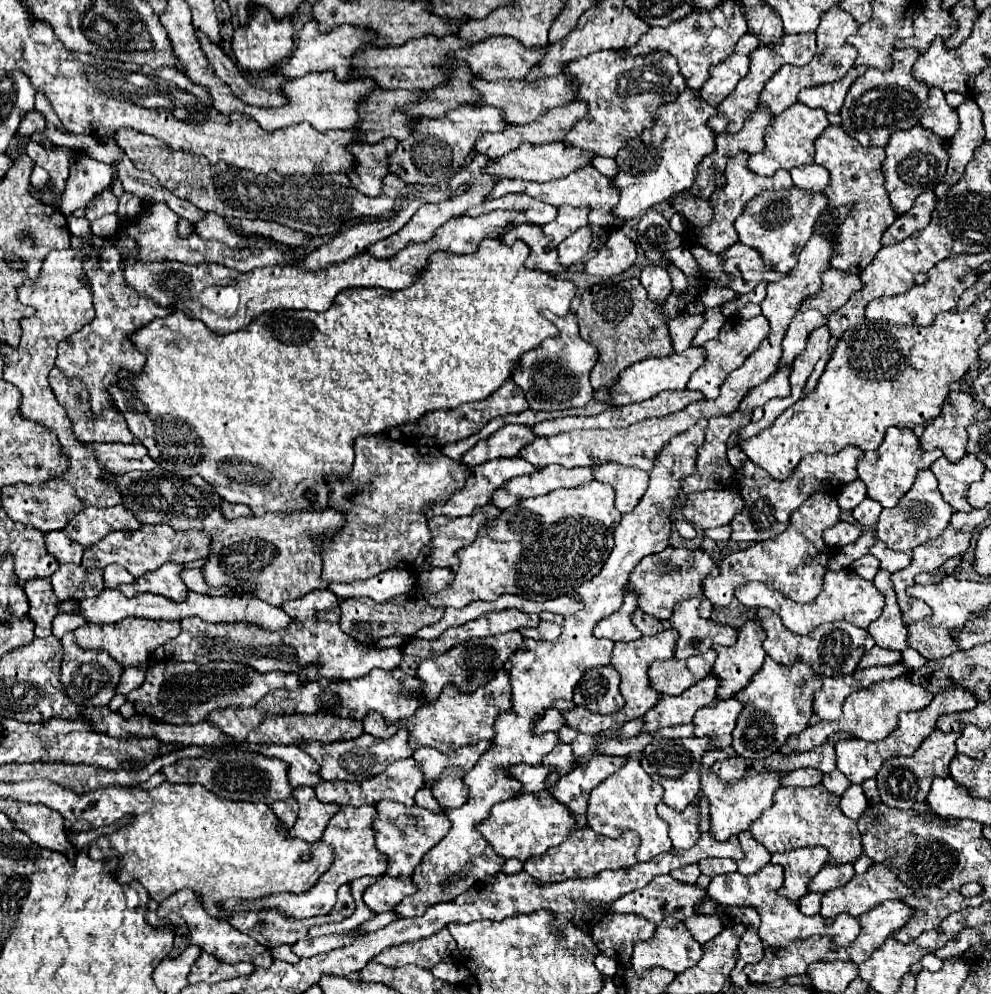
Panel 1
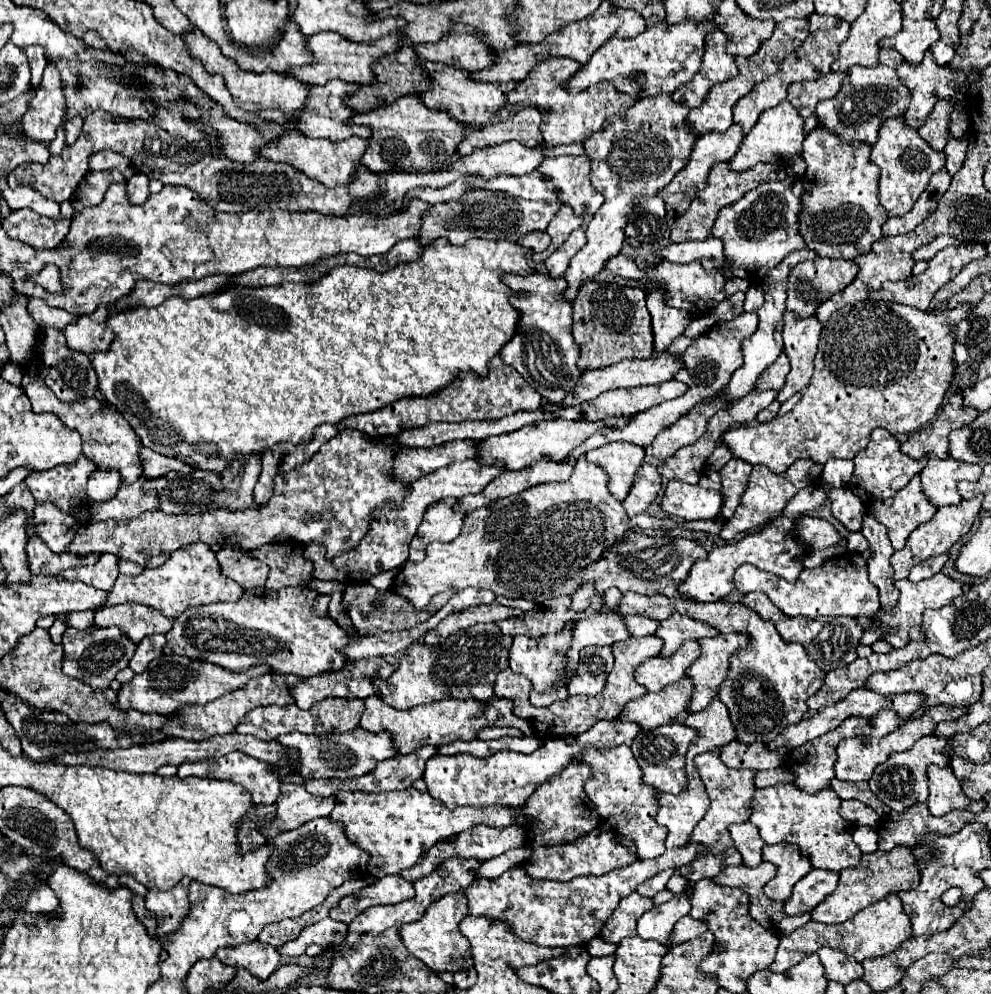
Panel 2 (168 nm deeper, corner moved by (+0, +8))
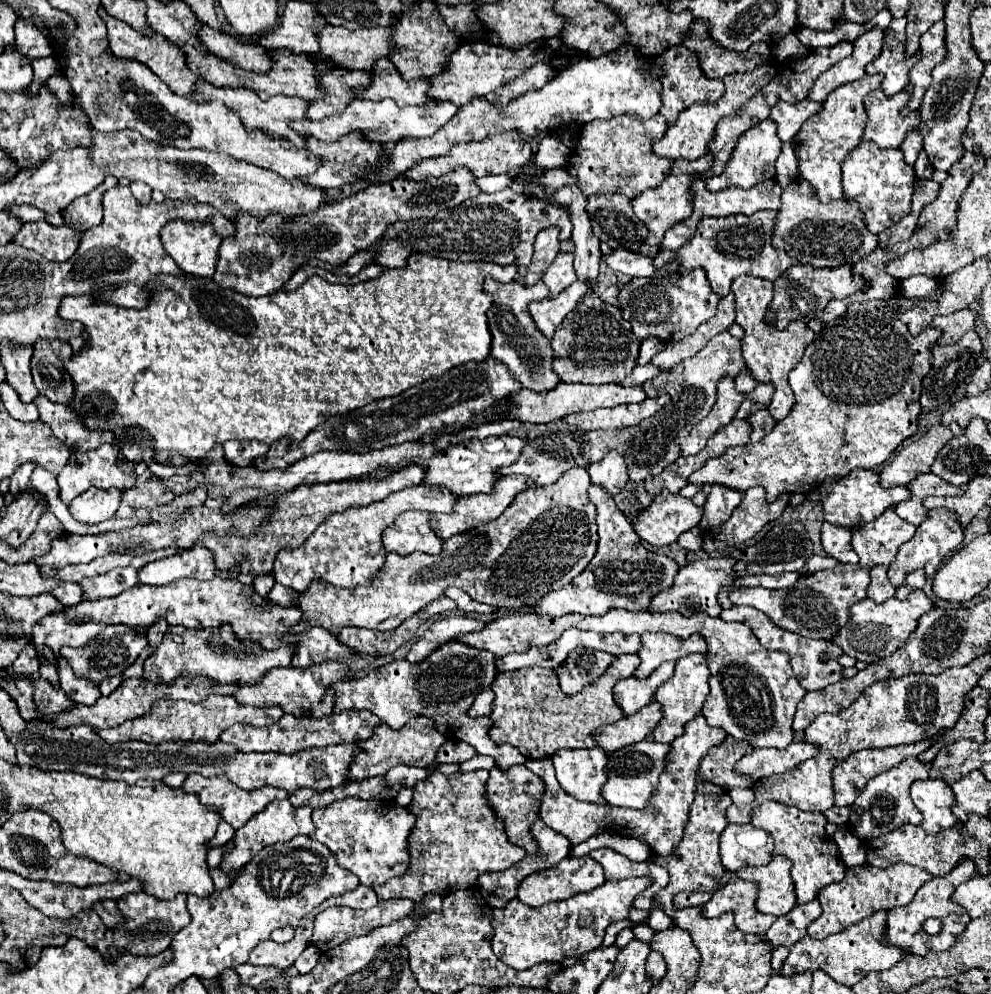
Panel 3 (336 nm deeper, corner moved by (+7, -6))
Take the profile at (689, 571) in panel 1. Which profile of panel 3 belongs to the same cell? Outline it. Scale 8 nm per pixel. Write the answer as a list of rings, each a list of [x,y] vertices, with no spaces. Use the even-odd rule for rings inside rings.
[[[590,484],[588,496],[592,504],[598,508],[598,550],[586,570],[574,578],[562,590],[552,590],[544,594],[532,606],[534,614],[562,616],[562,614],[582,614],[582,616],[600,616],[606,610],[624,608],[624,610],[642,610],[650,604],[650,598],[670,586],[674,574],[678,572],[678,564],[664,554],[648,552],[638,534],[634,534],[626,516],[618,510],[610,492],[606,492],[600,484]]]

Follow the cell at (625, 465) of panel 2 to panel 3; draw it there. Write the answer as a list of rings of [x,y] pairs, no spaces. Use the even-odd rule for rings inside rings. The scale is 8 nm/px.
[[[608,452],[600,462],[594,462],[588,468],[588,474],[594,484],[606,486],[610,494],[618,494],[628,484],[628,468],[624,458],[618,452]]]

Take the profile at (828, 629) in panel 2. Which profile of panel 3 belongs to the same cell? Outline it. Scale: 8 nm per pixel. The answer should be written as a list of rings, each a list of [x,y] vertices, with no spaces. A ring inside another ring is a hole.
[[[732,606],[730,610],[722,610],[720,612],[720,618],[724,622],[744,622],[752,628],[754,636],[760,640],[760,644],[764,648],[770,648],[770,650],[782,650],[790,656],[790,666],[798,678],[798,682],[806,688],[806,690],[822,690],[838,680],[842,680],[842,666],[838,664],[838,656],[842,654],[842,650],[838,650],[838,646],[834,646],[832,642],[826,642],[826,640],[814,640],[814,638],[804,638],[804,636],[798,636],[798,634],[790,634],[778,626],[774,626],[760,610],[754,610],[754,608],[738,608],[738,606]]]

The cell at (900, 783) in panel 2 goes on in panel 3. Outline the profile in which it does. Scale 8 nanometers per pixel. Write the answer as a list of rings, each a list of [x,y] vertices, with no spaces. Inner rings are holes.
[[[906,758],[902,764],[874,776],[852,804],[852,814],[850,814],[850,822],[848,822],[850,834],[854,834],[860,842],[868,842],[872,838],[892,832],[894,828],[898,828],[902,824],[920,824],[922,814],[912,804],[908,790],[914,780],[924,780],[924,778],[928,778],[928,766],[918,762],[916,758]],[[860,810],[862,810],[862,816],[860,816]]]

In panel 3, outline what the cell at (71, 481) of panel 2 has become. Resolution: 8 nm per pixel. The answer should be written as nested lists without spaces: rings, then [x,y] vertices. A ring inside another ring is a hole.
[[[102,444],[100,448],[90,450],[90,452],[72,452],[72,456],[66,462],[66,466],[58,474],[62,502],[70,504],[76,496],[80,496],[82,492],[86,492],[88,488],[100,488],[100,490],[108,490],[108,488],[128,490],[128,488],[134,488],[134,484],[136,484],[136,472],[126,474],[118,466],[118,460],[120,460],[120,450],[116,450],[112,444]]]

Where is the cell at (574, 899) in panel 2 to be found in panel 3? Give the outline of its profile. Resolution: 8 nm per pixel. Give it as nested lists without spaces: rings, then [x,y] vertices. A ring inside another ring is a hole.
[[[628,878],[628,880],[608,880],[602,886],[578,894],[566,902],[546,904],[542,910],[530,910],[530,906],[518,902],[516,898],[506,904],[504,910],[494,910],[494,938],[492,950],[498,958],[516,968],[526,970],[540,962],[560,962],[564,958],[582,956],[598,948],[604,940],[604,932],[612,922],[626,920],[634,898],[650,886],[650,878]]]

